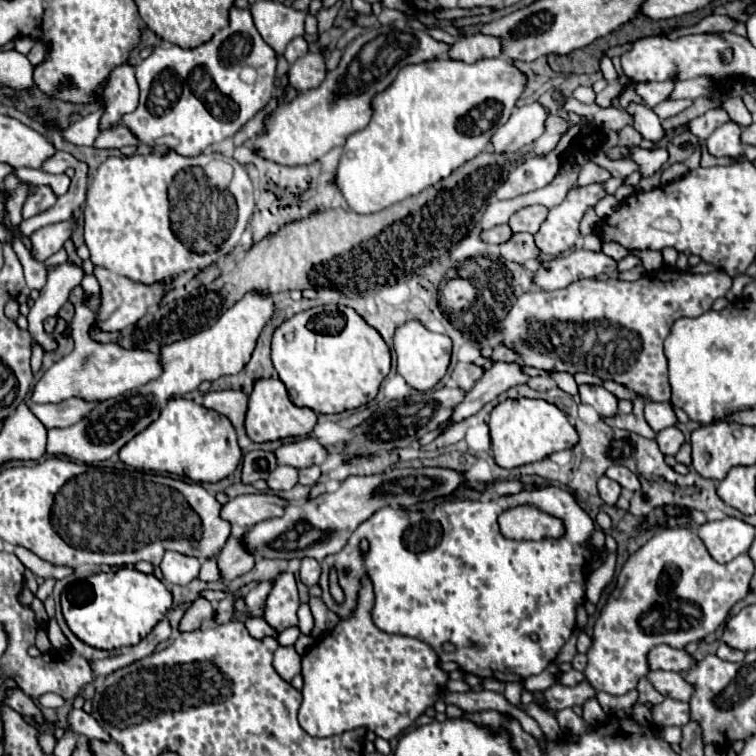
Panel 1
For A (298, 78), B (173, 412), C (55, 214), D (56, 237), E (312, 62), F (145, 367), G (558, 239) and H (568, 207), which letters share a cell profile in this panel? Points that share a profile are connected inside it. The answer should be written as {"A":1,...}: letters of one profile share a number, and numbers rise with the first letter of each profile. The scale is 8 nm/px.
{"A":1,"B":2,"C":3,"D":4,"E":1,"F":5,"G":6,"H":6}

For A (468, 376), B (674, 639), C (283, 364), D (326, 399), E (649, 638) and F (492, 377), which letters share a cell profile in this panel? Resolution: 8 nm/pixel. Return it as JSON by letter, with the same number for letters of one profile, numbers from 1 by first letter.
{"A":1,"B":2,"C":3,"D":3,"E":2,"F":4}

